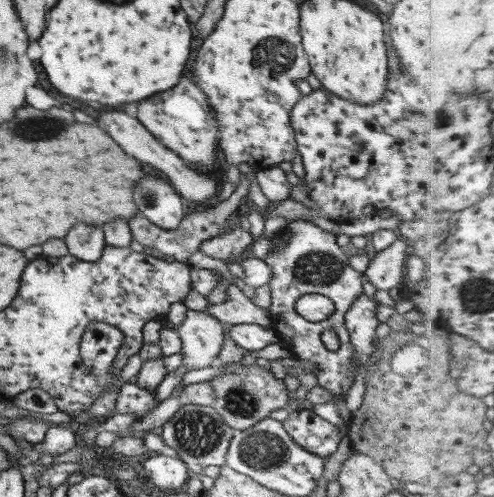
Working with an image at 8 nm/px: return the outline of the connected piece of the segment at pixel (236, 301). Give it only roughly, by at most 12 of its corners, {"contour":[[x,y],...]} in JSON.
{"contour":[[236,285],[207,314],[223,325],[271,327],[267,306],[259,308]]}

